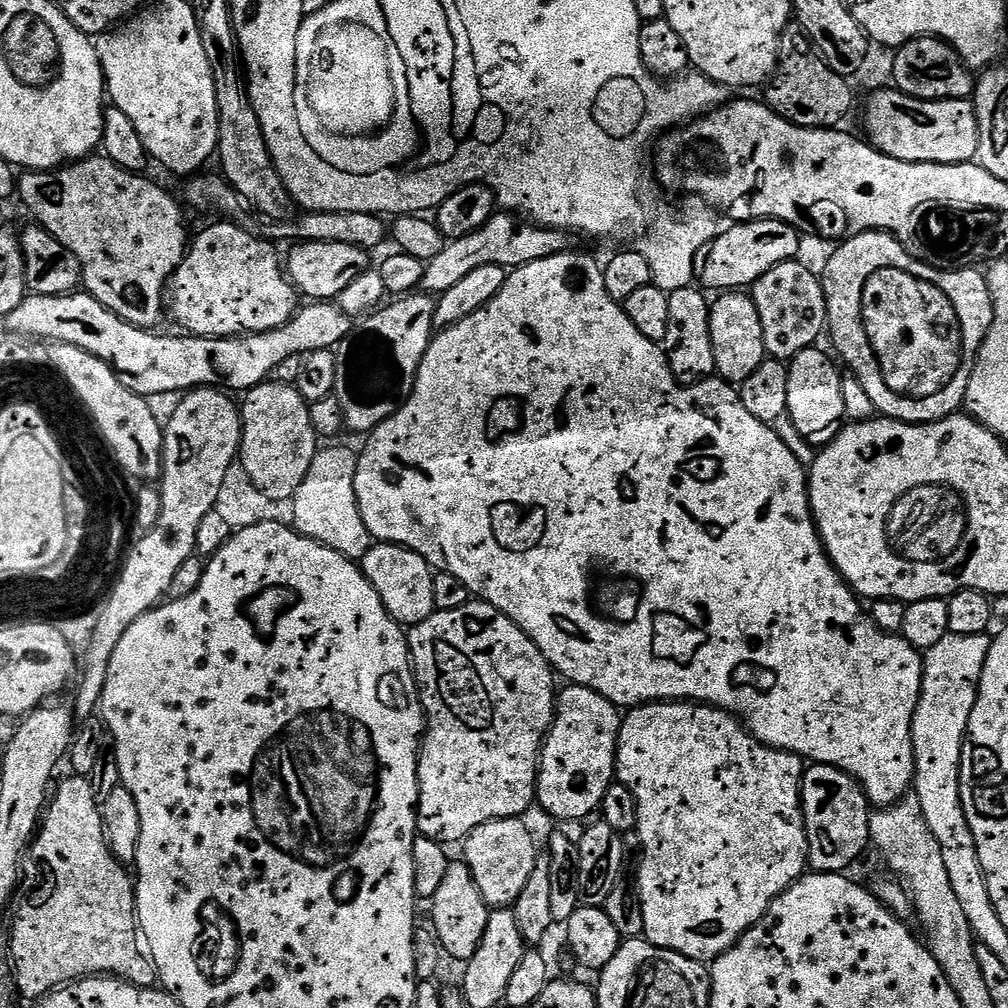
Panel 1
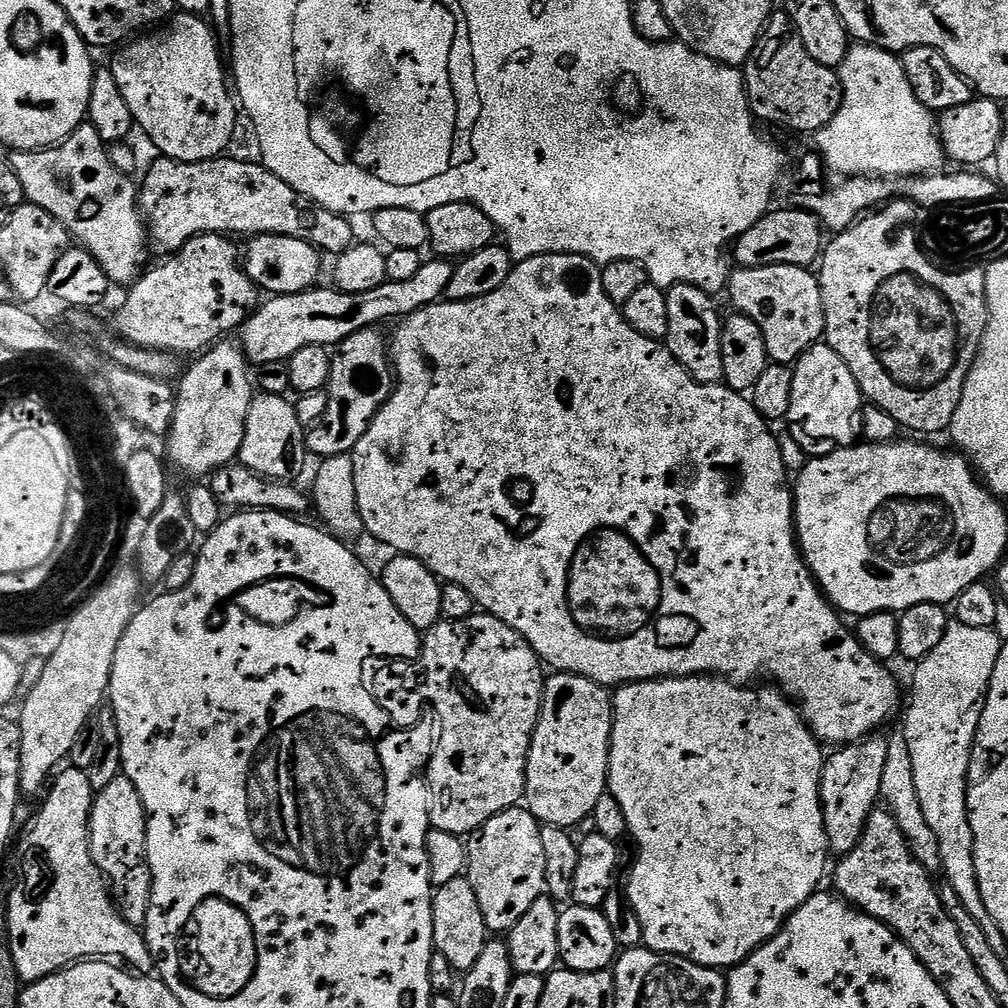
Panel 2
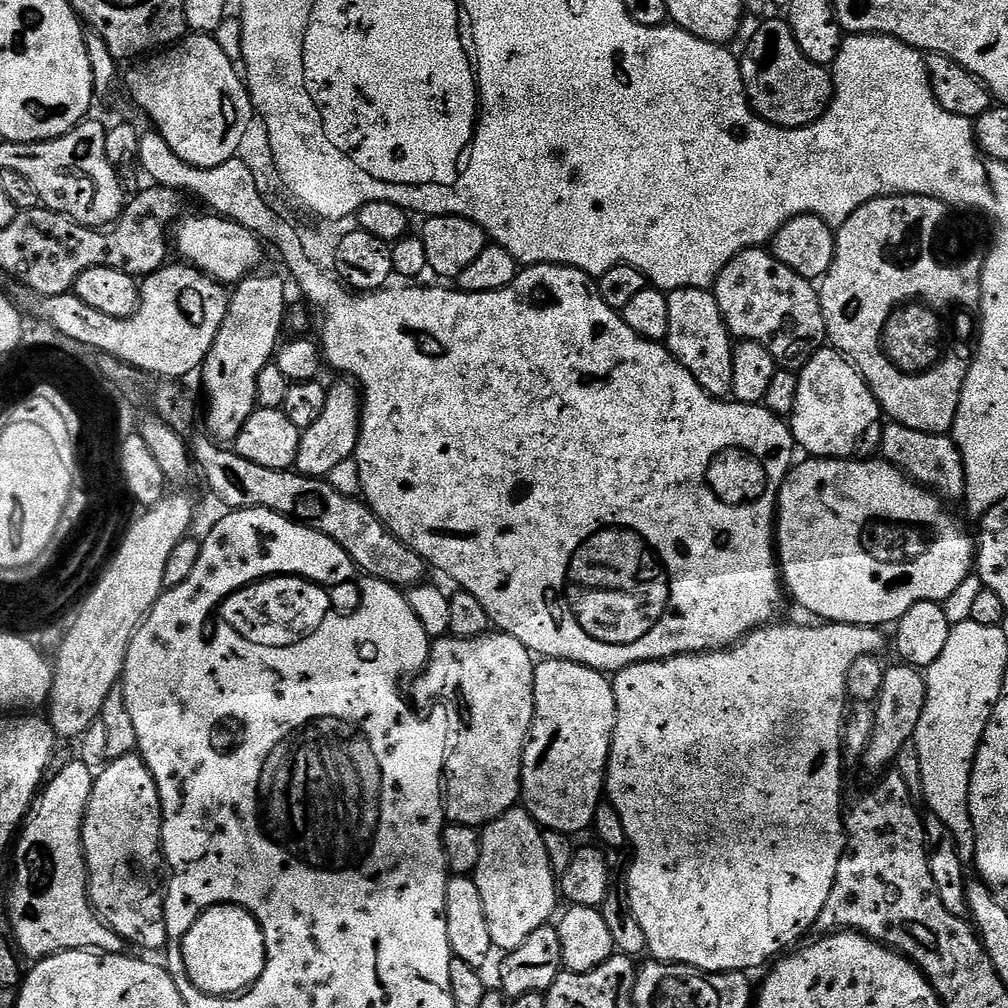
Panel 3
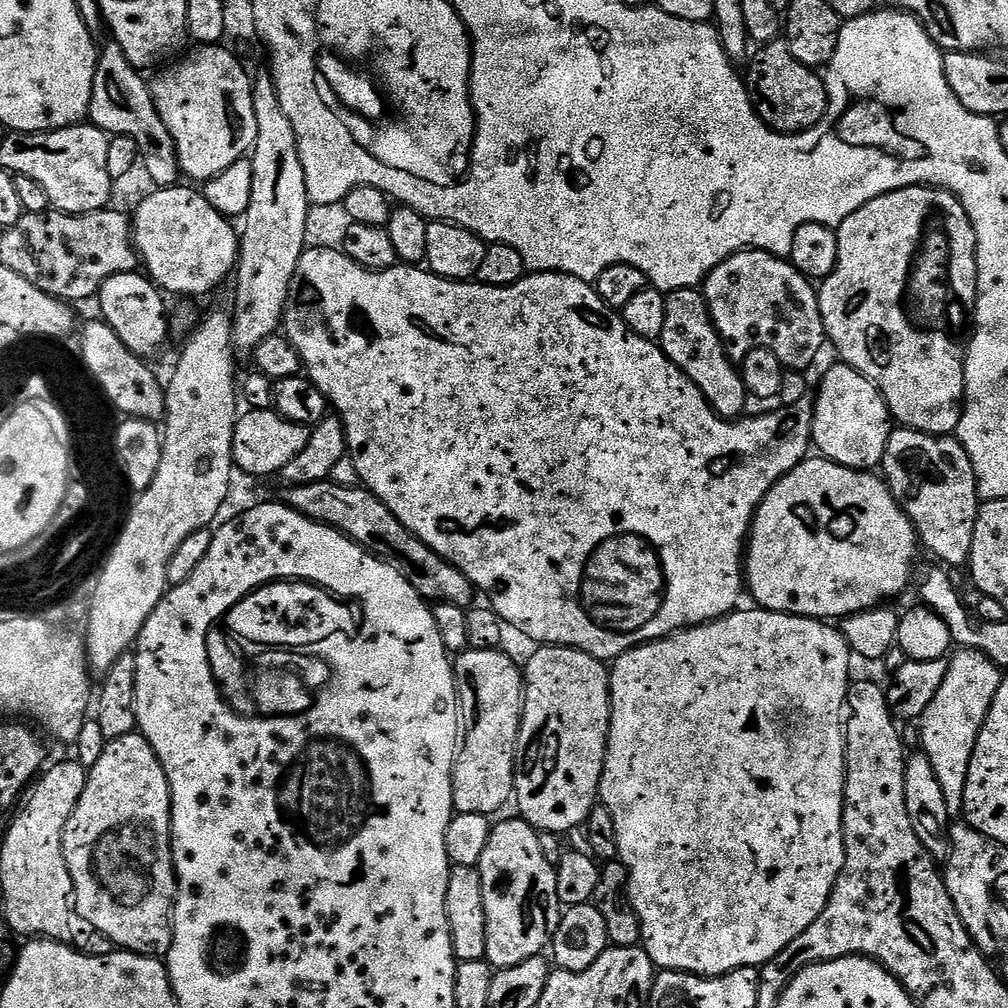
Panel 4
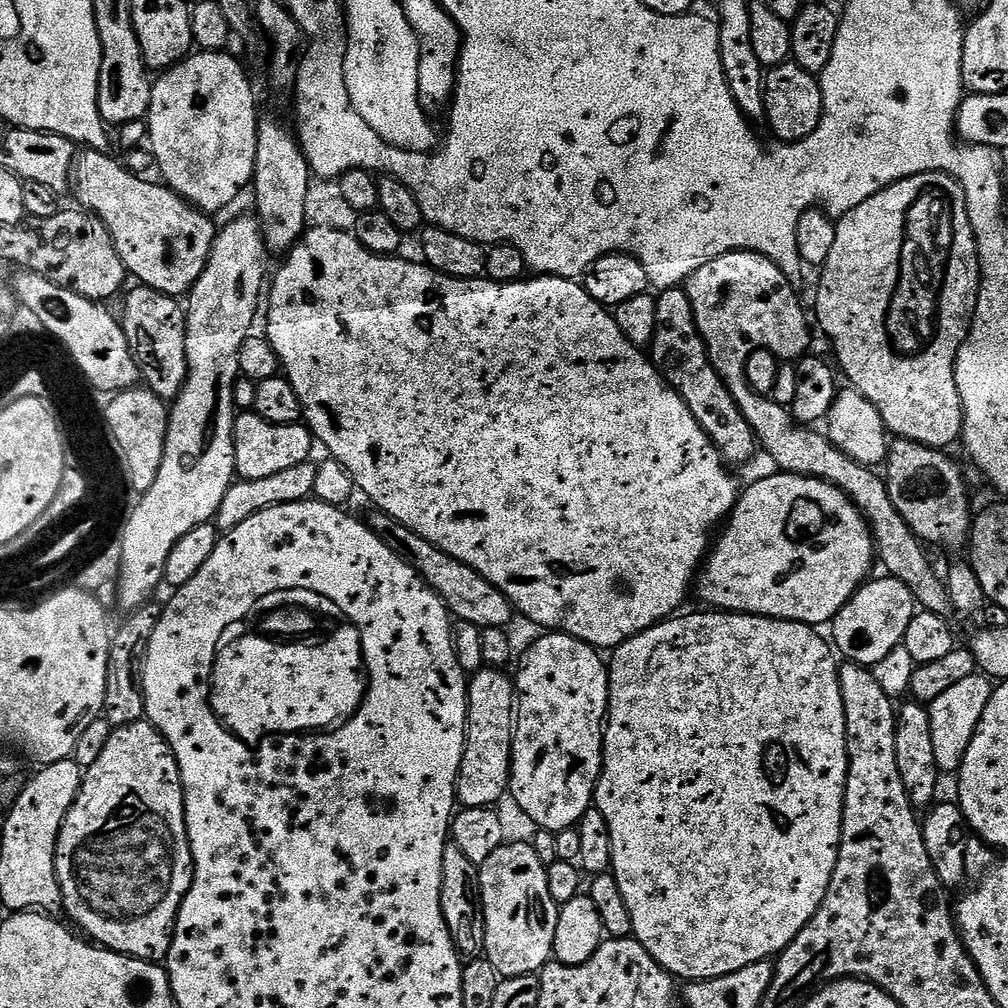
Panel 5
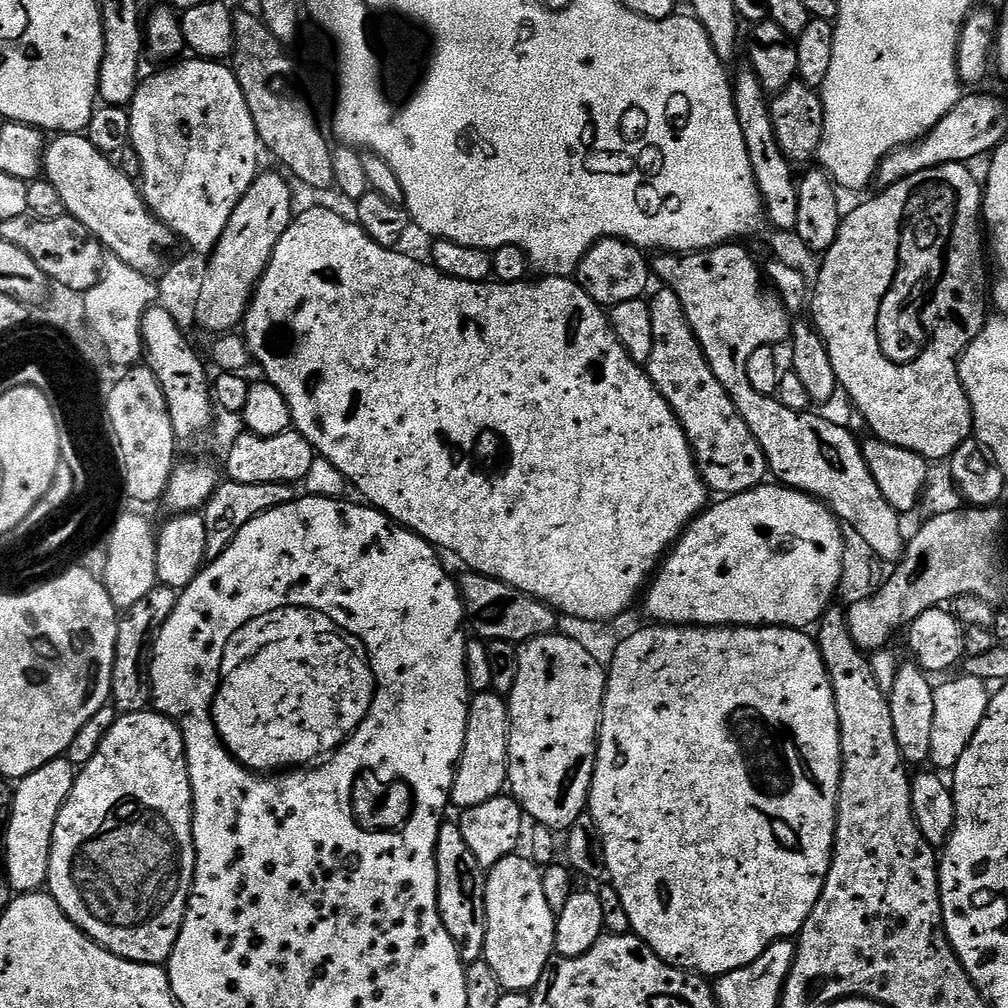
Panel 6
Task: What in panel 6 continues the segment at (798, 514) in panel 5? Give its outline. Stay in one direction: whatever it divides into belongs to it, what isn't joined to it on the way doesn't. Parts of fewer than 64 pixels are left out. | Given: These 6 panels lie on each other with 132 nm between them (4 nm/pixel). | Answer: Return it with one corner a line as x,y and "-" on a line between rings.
765,482
749,492
734,492
717,500
684,529
684,535
665,555
647,585
651,619
681,626
783,626
808,630
811,624
819,625
846,571
845,529
831,507
779,482

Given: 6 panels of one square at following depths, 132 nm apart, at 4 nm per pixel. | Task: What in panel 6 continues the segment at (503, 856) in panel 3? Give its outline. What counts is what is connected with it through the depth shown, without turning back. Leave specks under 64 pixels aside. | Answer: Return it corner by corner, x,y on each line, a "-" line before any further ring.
513,854
502,858
494,867
487,869
484,881
484,897
486,898
486,926
488,933
484,939
483,960
490,970
498,974
498,982
504,992
527,992
535,989
554,956
556,946
557,913
550,910
546,902
546,894
542,890
541,869
527,855

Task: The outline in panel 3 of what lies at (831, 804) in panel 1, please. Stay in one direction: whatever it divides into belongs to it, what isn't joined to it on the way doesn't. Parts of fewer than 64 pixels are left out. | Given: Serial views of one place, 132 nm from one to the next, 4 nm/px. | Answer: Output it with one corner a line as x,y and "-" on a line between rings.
896,662
893,668
890,666
884,668
882,686
876,693
874,701
876,714
874,730
870,734
870,742
862,757
862,764
865,764
870,771
876,772
875,774
883,773
889,766
895,765
902,746
913,743
918,718
922,718
922,706
926,706
924,677
925,673
921,669
903,662

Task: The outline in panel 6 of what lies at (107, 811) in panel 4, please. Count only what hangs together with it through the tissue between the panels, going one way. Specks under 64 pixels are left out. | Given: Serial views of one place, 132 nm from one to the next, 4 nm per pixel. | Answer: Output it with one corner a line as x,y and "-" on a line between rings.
149,710
146,712
126,712
117,715
110,734
102,738
98,754
90,758
77,771
76,781
70,790
68,800
54,822
54,838
50,850
50,870
48,871
47,891
58,902
58,906
77,924
95,944
100,944
115,956
139,964
167,965
172,956
174,942
184,925
184,911
188,908
188,896
192,892
192,879
196,873
196,847
192,837
192,783
188,773
188,755
184,749
184,736
180,725
170,716

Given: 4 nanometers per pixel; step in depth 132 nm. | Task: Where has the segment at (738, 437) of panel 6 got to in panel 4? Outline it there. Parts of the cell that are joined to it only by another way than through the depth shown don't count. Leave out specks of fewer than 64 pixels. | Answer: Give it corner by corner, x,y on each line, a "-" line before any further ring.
694,288
674,290
665,295
666,323
662,325
659,338
660,349
663,350
702,390
706,402
716,411
716,415
723,420
735,420
745,415
744,407
750,404
750,397
746,386
740,377
740,369
728,356
724,349
724,340
712,321
708,304
704,301
703,291

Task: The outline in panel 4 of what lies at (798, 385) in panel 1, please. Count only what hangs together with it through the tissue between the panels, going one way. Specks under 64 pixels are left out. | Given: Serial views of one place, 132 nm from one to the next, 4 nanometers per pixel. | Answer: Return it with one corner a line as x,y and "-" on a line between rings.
836,362
836,365
820,380
820,389
816,392
814,407
812,409
812,444
821,457
832,460
847,468
859,468
861,470
876,470
883,465
886,454
886,442
890,438
894,427
894,421
882,394
858,370
854,370
849,364

